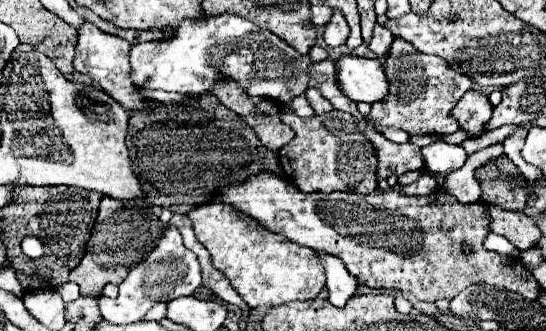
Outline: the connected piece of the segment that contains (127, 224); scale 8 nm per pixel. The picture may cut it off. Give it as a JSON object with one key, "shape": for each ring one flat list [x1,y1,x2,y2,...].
{"shape":[[104,197,100,201,100,213,86,247,86,255,82,257,80,265,70,273,68,281,76,283,84,297,102,295,102,287,106,283,120,285,126,279,126,273,130,273,134,265,144,261,154,251,154,245,158,245,162,237,162,229,164,225,152,209,124,207,122,201]]}

